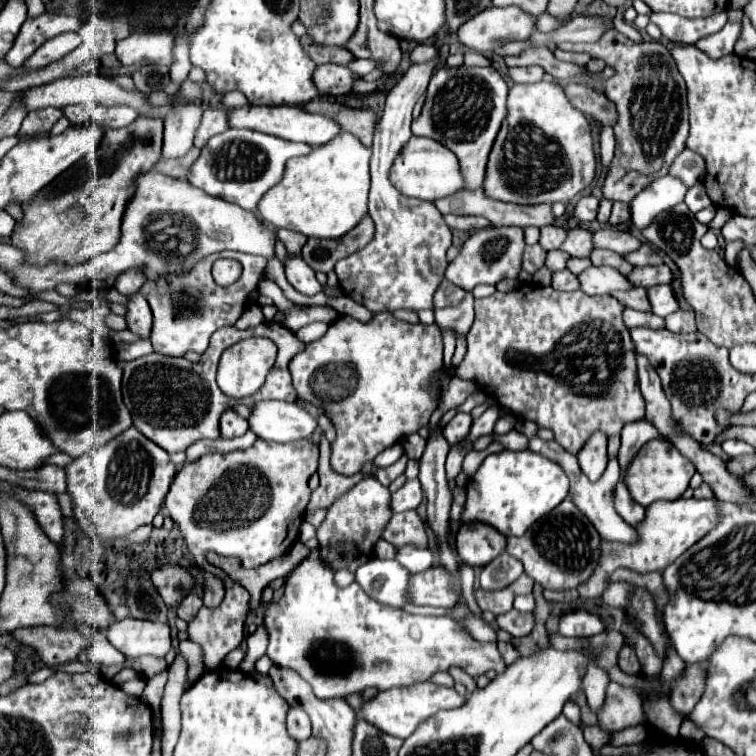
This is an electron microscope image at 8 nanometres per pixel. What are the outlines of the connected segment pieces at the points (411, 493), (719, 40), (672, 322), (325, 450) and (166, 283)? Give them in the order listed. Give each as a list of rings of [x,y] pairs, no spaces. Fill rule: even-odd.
[[[407,481],[399,491],[395,491],[391,495],[391,511],[393,513],[403,513],[409,509],[417,509],[417,505],[421,503],[423,491],[421,491],[421,483],[415,481]]]
[[[727,21],[727,25],[719,33],[699,39],[695,45],[701,51],[705,51],[707,55],[711,53],[711,57],[723,57],[725,53],[733,51],[733,47],[735,47],[735,43],[739,39],[739,33],[741,33],[741,23]]]
[[[675,311],[665,317],[665,329],[675,331],[675,333],[691,333],[697,331],[695,327],[695,313],[689,311]]]
[[[321,431],[320,443],[319,443],[319,487],[313,491],[311,499],[309,499],[309,505],[307,505],[307,513],[311,513],[313,509],[327,509],[337,497],[341,497],[345,491],[349,491],[353,485],[357,485],[361,479],[367,477],[373,477],[373,475],[365,475],[361,472],[357,475],[341,475],[341,473],[335,473],[331,469],[331,463],[329,463],[329,457],[331,457],[331,447],[329,447],[329,441],[327,441],[325,434]]]
[[[221,251],[221,253],[211,253],[211,255],[203,257],[203,261],[195,263],[181,277],[173,275],[169,279],[147,281],[141,291],[153,311],[153,329],[149,335],[153,349],[157,353],[173,355],[173,357],[181,357],[185,351],[203,353],[209,345],[209,337],[217,329],[235,325],[235,321],[241,317],[241,313],[245,311],[245,303],[247,303],[249,295],[257,289],[265,267],[267,267],[265,257],[237,253],[237,251]],[[219,257],[231,257],[243,265],[243,277],[237,283],[233,283],[229,287],[221,287],[213,281],[211,267],[213,267],[215,259],[219,259]]]

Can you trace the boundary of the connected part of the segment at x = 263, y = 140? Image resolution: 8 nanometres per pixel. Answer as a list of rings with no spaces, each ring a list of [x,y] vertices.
[[[229,129],[221,135],[211,137],[209,143],[203,147],[199,159],[191,167],[189,183],[203,189],[211,197],[225,199],[251,213],[257,213],[257,205],[263,193],[267,193],[283,179],[285,163],[291,157],[311,153],[311,149],[313,147],[309,147],[307,143],[285,141],[251,129]]]

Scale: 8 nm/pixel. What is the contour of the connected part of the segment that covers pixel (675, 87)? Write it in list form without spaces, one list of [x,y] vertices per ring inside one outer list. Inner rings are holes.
[[[615,29],[595,43],[563,43],[561,49],[589,53],[617,71],[615,77],[605,81],[605,95],[617,105],[619,121],[613,127],[617,149],[603,183],[603,195],[609,201],[631,203],[651,181],[665,177],[675,157],[687,147],[689,109],[683,77],[679,77],[677,65],[663,43],[637,45]]]

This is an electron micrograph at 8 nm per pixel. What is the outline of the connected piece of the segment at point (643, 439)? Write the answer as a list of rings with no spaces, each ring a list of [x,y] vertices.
[[[635,421],[635,423],[627,423],[621,431],[621,449],[619,449],[619,465],[621,465],[621,475],[627,471],[627,465],[631,463],[631,459],[635,457],[635,453],[649,441],[659,437],[657,429],[647,421]]]

